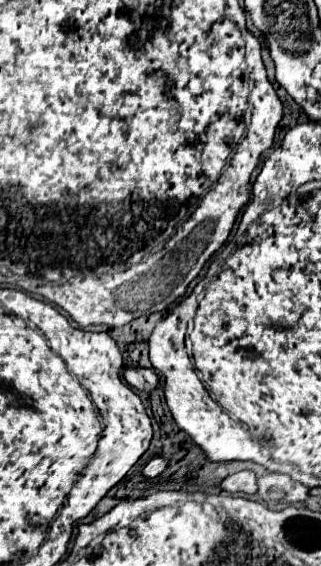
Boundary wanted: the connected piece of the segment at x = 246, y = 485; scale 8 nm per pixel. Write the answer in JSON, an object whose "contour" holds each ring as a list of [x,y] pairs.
{"contour":[[[243,470],[243,472],[227,476],[221,482],[221,488],[225,492],[231,492],[231,494],[247,494],[247,496],[251,496],[251,494],[257,492],[257,478],[255,478],[253,472]]]}

